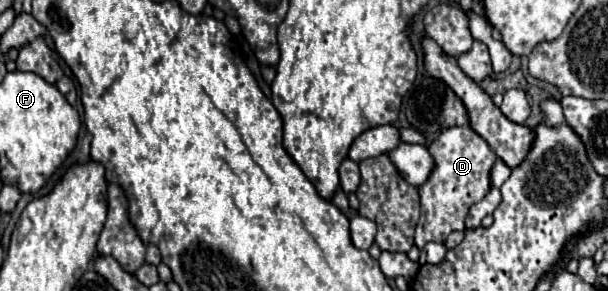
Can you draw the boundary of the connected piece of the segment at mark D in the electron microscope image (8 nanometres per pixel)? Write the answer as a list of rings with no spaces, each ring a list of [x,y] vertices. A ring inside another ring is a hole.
[[[447,128],[431,144],[429,152],[433,156],[433,170],[423,186],[419,186],[421,196],[421,218],[415,226],[415,246],[423,248],[427,242],[445,244],[447,236],[455,230],[463,230],[469,208],[485,198],[491,188],[491,168],[497,162],[495,152],[489,144],[471,128]]]

